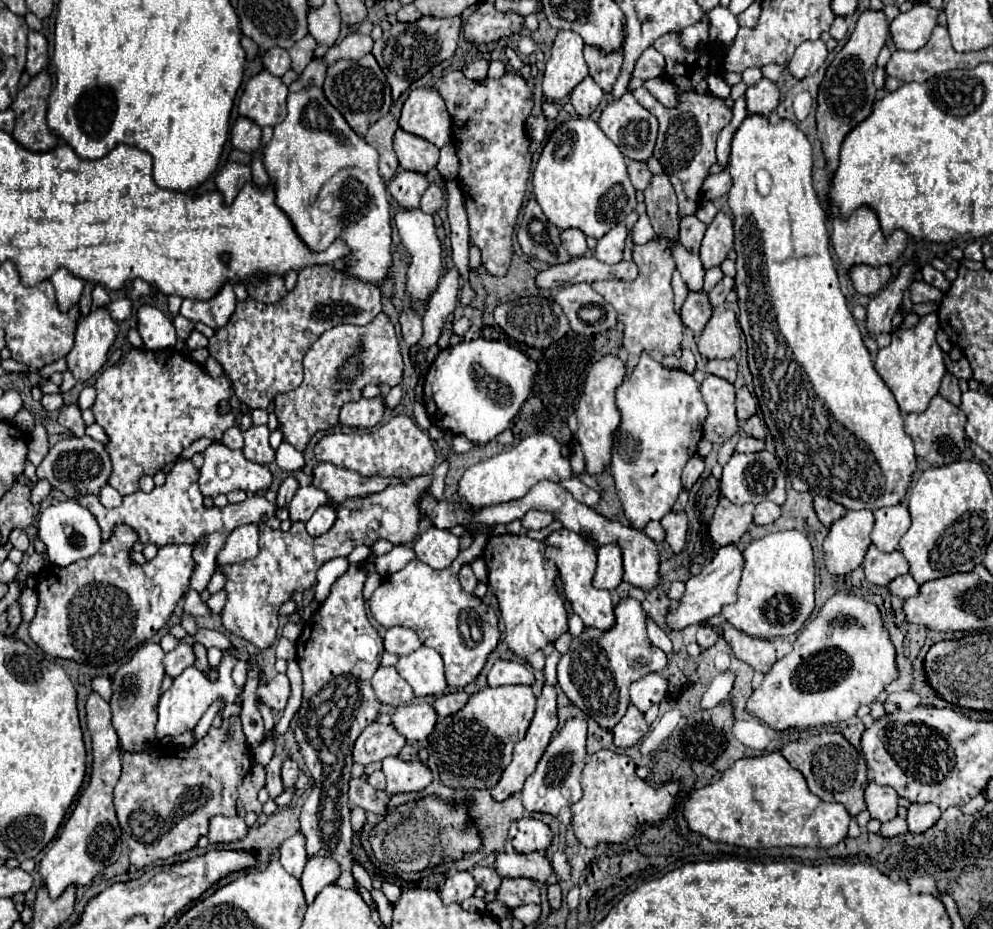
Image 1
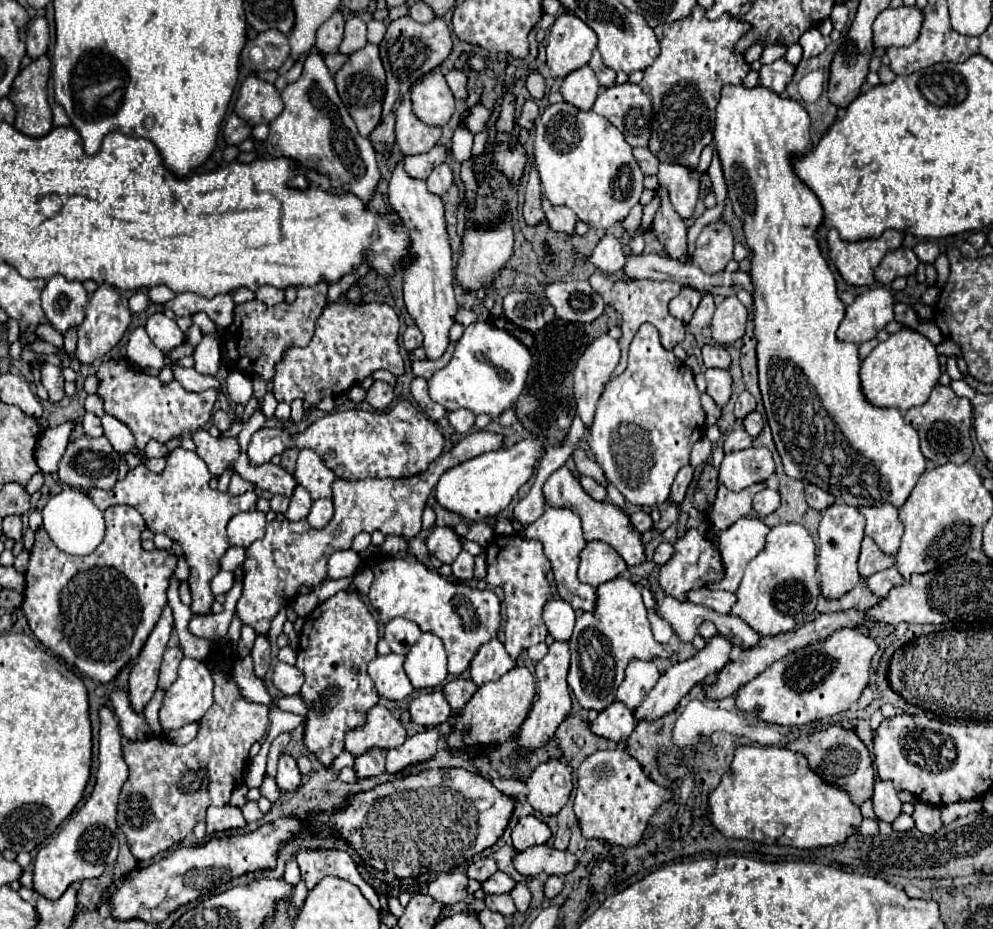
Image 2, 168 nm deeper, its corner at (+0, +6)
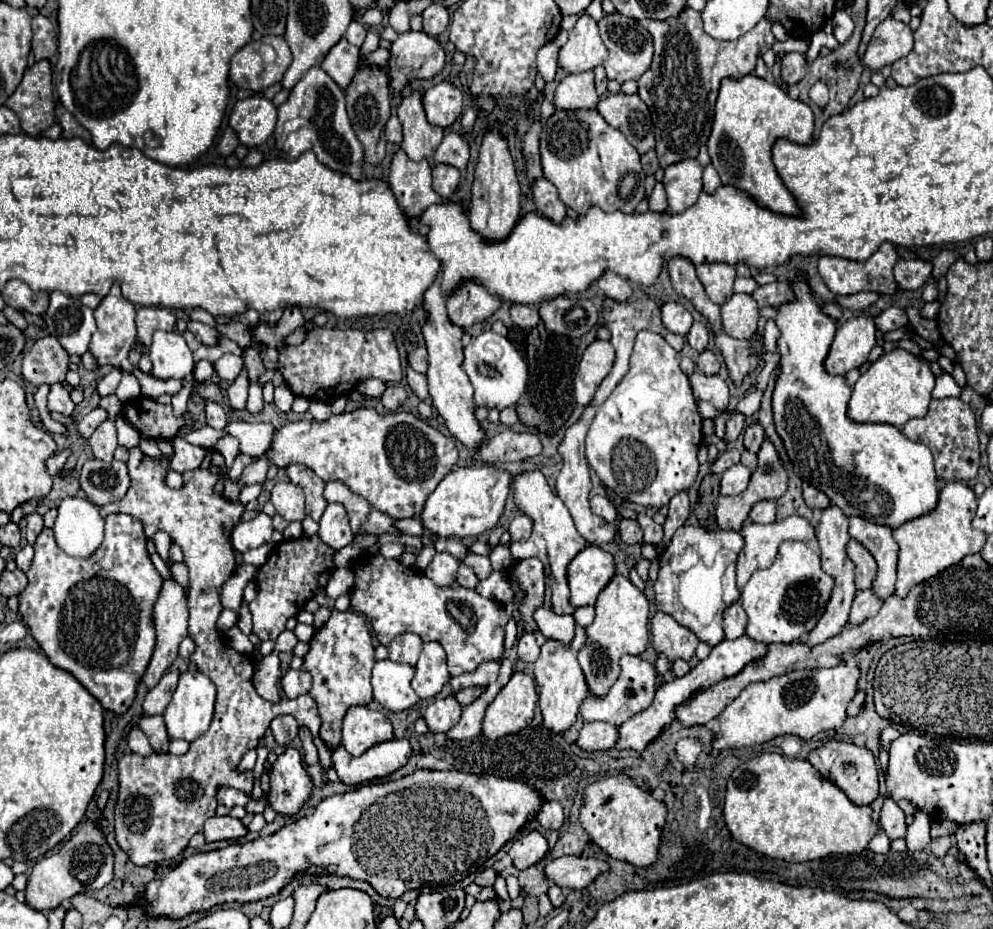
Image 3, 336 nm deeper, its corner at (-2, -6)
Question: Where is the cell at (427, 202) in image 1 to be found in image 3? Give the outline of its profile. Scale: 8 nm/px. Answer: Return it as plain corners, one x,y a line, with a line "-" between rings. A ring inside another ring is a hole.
438,165
432,171
432,187
442,199
450,199
460,183
460,171
450,165

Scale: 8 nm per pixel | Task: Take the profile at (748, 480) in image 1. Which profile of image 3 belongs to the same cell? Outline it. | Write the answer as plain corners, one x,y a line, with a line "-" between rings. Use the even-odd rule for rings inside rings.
742,463
732,465
730,469
726,469
722,473
720,493
722,495
740,495
742,491
746,491
746,487
750,483
750,475
752,475
752,469
750,467
746,467

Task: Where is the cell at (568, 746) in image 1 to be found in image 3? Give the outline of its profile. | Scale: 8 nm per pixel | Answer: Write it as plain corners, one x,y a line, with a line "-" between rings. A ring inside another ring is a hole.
544,801
536,821
544,827
544,829
560,829
564,823
564,813
562,813
562,805
558,801

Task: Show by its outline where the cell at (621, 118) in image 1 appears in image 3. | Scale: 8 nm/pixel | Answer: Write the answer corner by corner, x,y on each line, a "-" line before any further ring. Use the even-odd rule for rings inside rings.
614,93
598,103
598,113
614,129
620,129
628,143
642,155
654,149
654,125
646,103
638,95

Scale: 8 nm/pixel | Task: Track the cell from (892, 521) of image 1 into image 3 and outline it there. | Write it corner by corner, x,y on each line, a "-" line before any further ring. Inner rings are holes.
850,517
850,535
862,543
878,563
878,577
872,585
874,593
882,599
894,593
896,563
898,563
898,543
892,537
888,525
876,525
862,517

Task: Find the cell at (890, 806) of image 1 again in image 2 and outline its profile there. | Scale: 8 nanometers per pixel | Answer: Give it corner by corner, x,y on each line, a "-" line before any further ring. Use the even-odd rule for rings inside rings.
876,779
872,801
874,801
876,817
882,819
882,821
890,821
892,823
902,813
902,801
898,799
898,793
896,793
892,781

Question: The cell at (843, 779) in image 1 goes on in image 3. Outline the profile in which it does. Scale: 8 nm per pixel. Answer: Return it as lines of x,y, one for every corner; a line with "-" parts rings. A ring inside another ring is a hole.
830,739
822,747
808,753
808,761
818,769
818,773
838,785
854,805
870,805
878,797
878,769
874,755
866,747
858,747
854,743

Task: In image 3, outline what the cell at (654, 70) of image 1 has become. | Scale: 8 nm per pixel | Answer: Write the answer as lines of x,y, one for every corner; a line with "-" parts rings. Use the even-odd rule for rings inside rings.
612,13
608,17
602,17
598,21
600,37
608,47
608,59
604,61
604,69
608,73
608,79
616,79
618,83
624,83
628,79
640,79
652,63
654,57
654,43
650,39
650,33
634,19
624,17
620,13

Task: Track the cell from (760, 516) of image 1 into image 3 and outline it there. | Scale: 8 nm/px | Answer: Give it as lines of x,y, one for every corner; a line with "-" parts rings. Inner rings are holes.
758,501
750,511
750,519
754,523
774,523
776,521
776,501

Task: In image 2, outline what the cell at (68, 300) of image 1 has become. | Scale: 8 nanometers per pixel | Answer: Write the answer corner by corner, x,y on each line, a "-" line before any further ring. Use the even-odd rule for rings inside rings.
62,275
52,277
42,291
42,309
46,319
62,335
70,327
78,327
84,321
86,303
88,293
82,283
68,281

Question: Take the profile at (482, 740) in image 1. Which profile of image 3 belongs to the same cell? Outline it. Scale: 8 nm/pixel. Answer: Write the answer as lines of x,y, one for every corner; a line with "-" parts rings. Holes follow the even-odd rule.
514,673
508,685
496,695
488,705
482,733
488,739
500,739
502,735
512,735
530,725
538,701
538,689
534,679
526,673

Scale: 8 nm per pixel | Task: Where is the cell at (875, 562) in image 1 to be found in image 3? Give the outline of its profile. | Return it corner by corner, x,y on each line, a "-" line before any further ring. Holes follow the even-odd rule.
858,541
848,543
848,555
856,565
856,589
870,589
876,579
876,561

